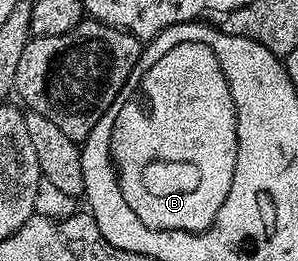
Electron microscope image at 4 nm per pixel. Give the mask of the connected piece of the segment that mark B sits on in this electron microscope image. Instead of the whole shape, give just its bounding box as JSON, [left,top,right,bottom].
[97,33,237,233]

